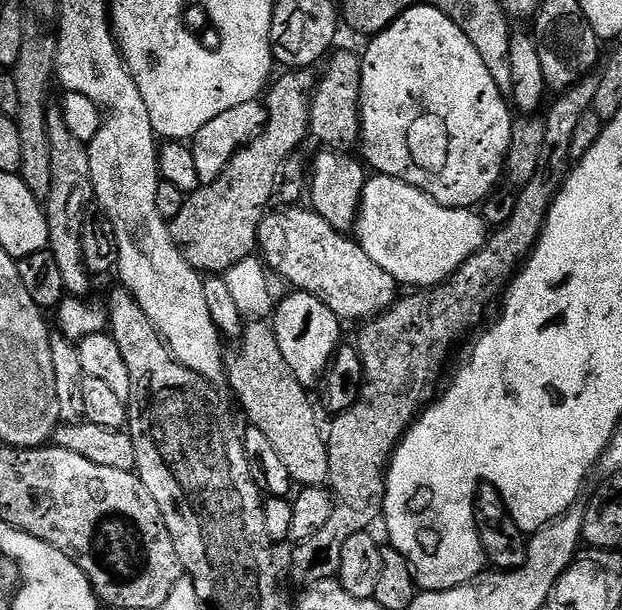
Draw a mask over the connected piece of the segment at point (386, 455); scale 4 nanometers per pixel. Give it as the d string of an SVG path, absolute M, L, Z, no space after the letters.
M590 74L560 93L553 105L548 105L549 113L543 116L545 133L539 170L535 170L531 182L520 185L511 218L499 225L494 236L492 233L488 237L485 247L449 277L444 286L417 290L409 294L413 296L402 295L381 315L360 325L361 333L355 347L363 362L365 384L357 401L346 412L336 413L332 417L333 425L327 428L327 484L334 506L331 518L327 518L327 526L294 547L297 548L293 552L295 583L308 586L320 580L334 579L347 538L351 538L351 534L370 531L374 527L372 524L382 519L385 474L393 452L414 419L438 395L442 383L441 367L449 356L449 347L468 330L472 320L484 318L488 304L496 305L502 299L510 280L532 256L553 199L571 171L571 138L575 138L579 118L592 109L595 90L599 90L599 79Z

